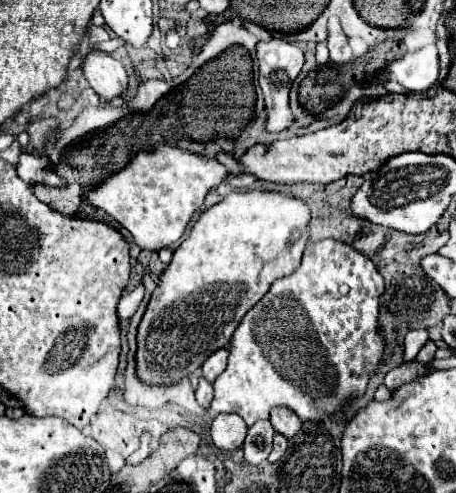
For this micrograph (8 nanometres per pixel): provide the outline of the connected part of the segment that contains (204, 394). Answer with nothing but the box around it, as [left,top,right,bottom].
[196,377,212,407]

